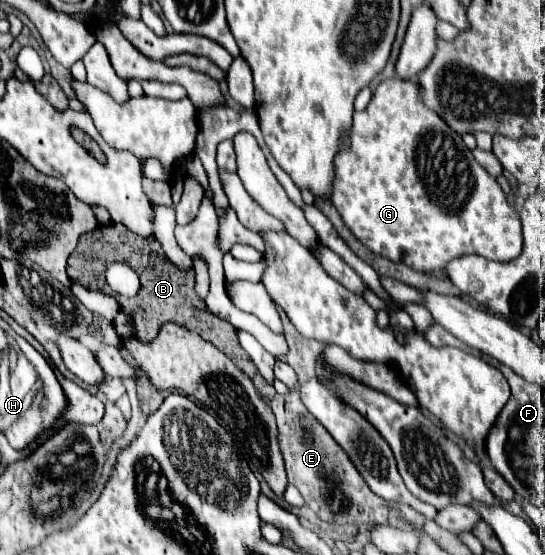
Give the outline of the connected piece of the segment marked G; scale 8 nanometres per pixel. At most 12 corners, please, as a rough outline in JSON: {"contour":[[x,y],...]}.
{"contour":[[380,82],[332,204],[418,272],[514,260],[520,216],[422,102]]}

